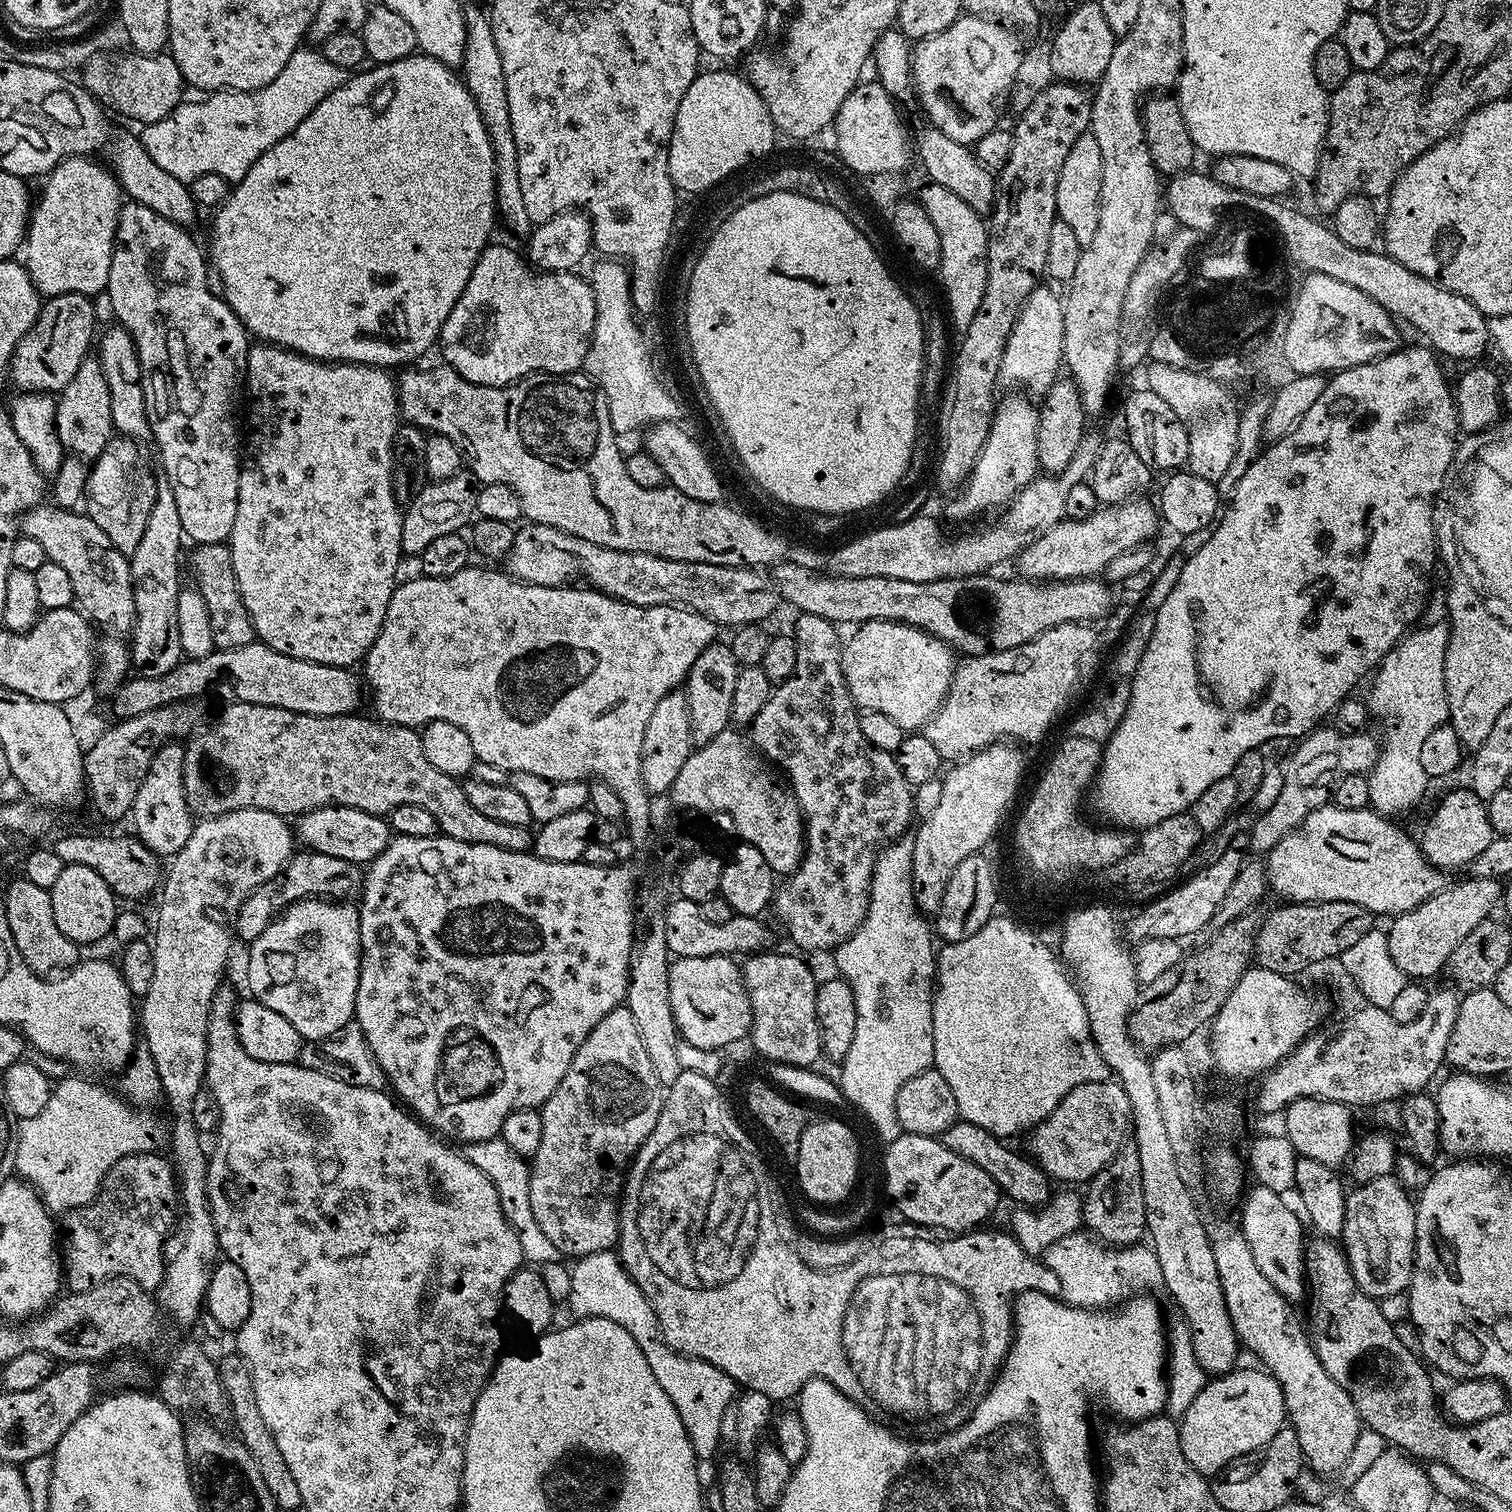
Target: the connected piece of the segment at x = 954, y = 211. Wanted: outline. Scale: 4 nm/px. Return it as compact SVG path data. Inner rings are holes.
M931 182L925 183L925 188L918 195L918 203L926 210L926 214L930 214L930 222L934 222L934 230L938 230L938 238L942 242L942 254L940 255L940 267L938 275L940 275L940 284L944 287L944 296L948 299L948 312L952 315L950 318L951 327L957 330L963 330L970 326L970 322L974 322L974 314L978 314L978 306L982 306L982 294L986 294L986 262L988 261L988 224L985 217L979 212L975 212L970 206L966 206L966 202L962 202L962 198L958 198L958 194L954 194L954 190L950 190L946 186L938 186Z

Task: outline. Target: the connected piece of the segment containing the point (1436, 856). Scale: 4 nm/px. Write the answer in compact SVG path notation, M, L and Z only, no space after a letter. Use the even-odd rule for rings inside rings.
M1461 786L1441 798L1440 805L1433 810L1432 817L1424 828L1424 840L1419 841L1419 846L1427 860L1437 868L1464 870L1469 867L1472 859L1477 858L1482 850L1486 850L1493 837L1487 803L1480 800L1478 794L1474 794L1471 788Z

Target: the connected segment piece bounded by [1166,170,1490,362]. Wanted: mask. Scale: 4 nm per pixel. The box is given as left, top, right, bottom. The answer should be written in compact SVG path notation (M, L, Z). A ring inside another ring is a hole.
M1189 170L1180 176L1171 177L1166 184L1166 208L1167 211L1168 208L1172 211L1172 216L1181 224L1177 224L1181 229L1187 230L1189 233L1191 233L1190 231L1212 232L1219 226L1220 219L1224 220L1226 217L1229 217L1227 207L1231 207L1231 204L1240 204L1241 206L1248 204L1248 207L1268 212L1268 216L1272 216L1273 220L1276 220L1276 223L1283 229L1284 236L1287 237L1291 256L1299 261L1299 264L1308 265L1310 268L1317 268L1319 272L1326 274L1330 278L1339 276L1342 282L1346 282L1346 286L1354 286L1354 290L1362 290L1362 294L1374 298L1374 302L1378 302L1397 321L1403 322L1405 320L1410 327L1417 328L1429 340L1425 341L1441 357L1449 356L1452 360L1476 362L1479 361L1476 359L1487 348L1490 348L1490 337L1488 334L1489 317L1483 316L1478 310L1478 306L1474 306L1474 302L1470 302L1466 297L1460 296L1457 292L1446 290L1442 286L1438 286L1434 282L1430 282L1426 278L1422 278L1418 274L1406 270L1406 266L1402 266L1393 256L1389 256L1383 251L1346 246L1346 242L1342 242L1342 238L1338 238L1338 234L1332 231L1331 227L1325 221L1323 224L1322 221L1315 220L1312 216L1307 216L1304 210L1301 210L1299 207L1290 212L1290 208L1281 207L1281 199L1262 198L1254 194L1246 194L1242 190L1230 190L1230 186L1222 186L1222 182L1218 182L1207 171L1196 171Z

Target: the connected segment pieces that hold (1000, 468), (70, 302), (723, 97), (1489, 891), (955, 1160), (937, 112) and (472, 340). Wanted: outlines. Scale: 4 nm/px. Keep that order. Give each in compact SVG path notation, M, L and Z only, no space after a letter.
M1016 394L1008 401L1001 403L997 407L996 415L992 417L990 434L982 446L982 454L978 454L978 462L974 470L968 475L968 479L959 494L953 495L948 504L948 516L952 520L968 520L971 516L976 516L979 512L988 512L991 508L995 510L1003 509L1012 503L1020 491L1027 486L1031 480L1036 479L1040 463L1038 462L1038 422L1040 414L1037 405L1027 395Z
M62 294L43 301L34 326L30 326L27 334L20 339L12 355L10 377L12 376L13 382L20 387L17 389L21 393L59 394L70 382L70 378L74 378L74 374L78 374L78 366L82 366L82 362L89 355L88 347L91 344L93 347L94 337L98 332L98 327L96 328L96 308L92 304L95 303L82 294Z
M701 71L694 82L690 82L690 90L682 94L682 106L678 106L678 114L674 118L674 130L668 143L668 169L672 185L681 193L688 188L703 188L712 180L719 180L732 167L747 167L754 150L775 138L778 138L778 133L770 118L770 110L756 88L741 73L739 76L736 72Z
M1494 877L1464 878L1461 884L1449 883L1434 898L1426 898L1422 906L1414 906L1414 910L1403 912L1401 916L1395 917L1390 926L1387 925L1388 945L1390 946L1390 958L1394 958L1394 966L1404 972L1408 978L1424 978L1420 976L1436 976L1447 965L1450 954L1458 950L1462 938L1474 930L1482 921L1493 915L1492 907L1499 905L1502 900L1502 884Z
M903 1133L894 1143L887 1145L884 1152L884 1188L892 1204L901 1212L903 1219L913 1226L941 1228L944 1234L963 1234L981 1227L980 1224L1002 1201L1000 1187L974 1162L966 1162L954 1150L946 1150L943 1139L934 1136L919 1136Z
M961 14L946 30L915 41L912 79L914 92L920 95L920 100L928 111L927 123L940 129L942 134L946 134L954 142L969 146L975 145L982 134L997 127L996 107L1000 104L1000 96L1011 90L1012 83L1024 64L1024 44L1020 39L1022 36L1019 31L995 18Z
M489 243L481 252L462 298L454 302L450 318L440 331L438 348L444 351L443 363L459 376L482 386L502 388L533 374L563 374L581 367L594 334L594 294L587 279L579 280L572 272L533 270L512 248Z

